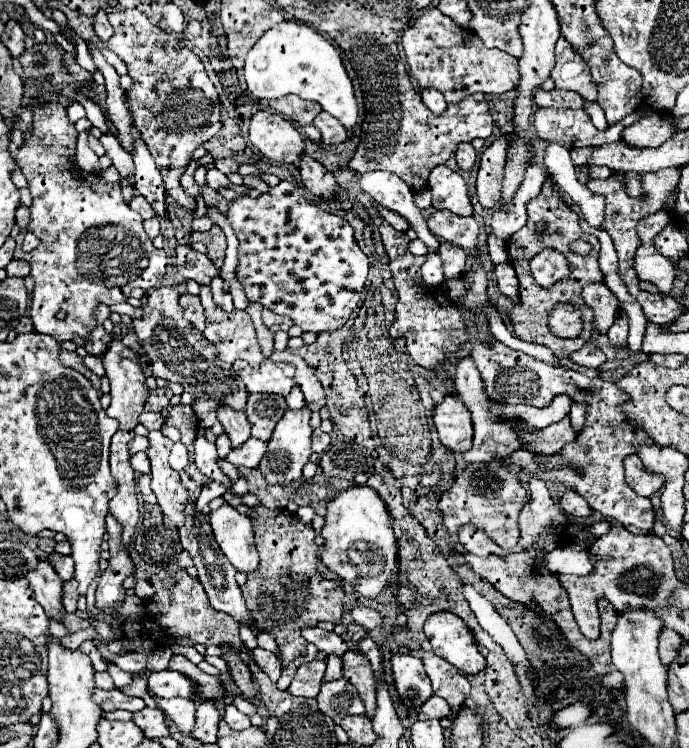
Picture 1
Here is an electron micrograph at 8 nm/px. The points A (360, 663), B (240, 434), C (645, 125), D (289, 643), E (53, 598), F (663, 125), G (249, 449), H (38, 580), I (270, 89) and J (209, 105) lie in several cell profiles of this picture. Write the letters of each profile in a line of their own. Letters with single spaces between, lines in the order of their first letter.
A
B
C F
D
E H
G
I
J

